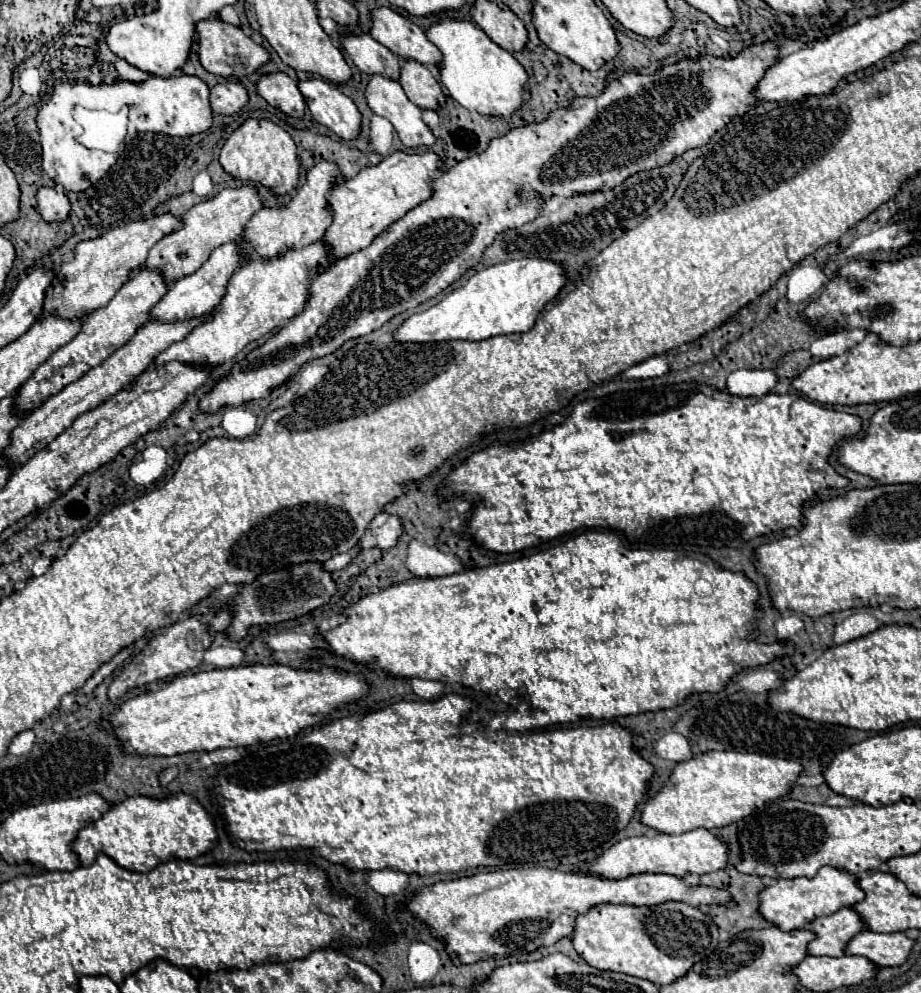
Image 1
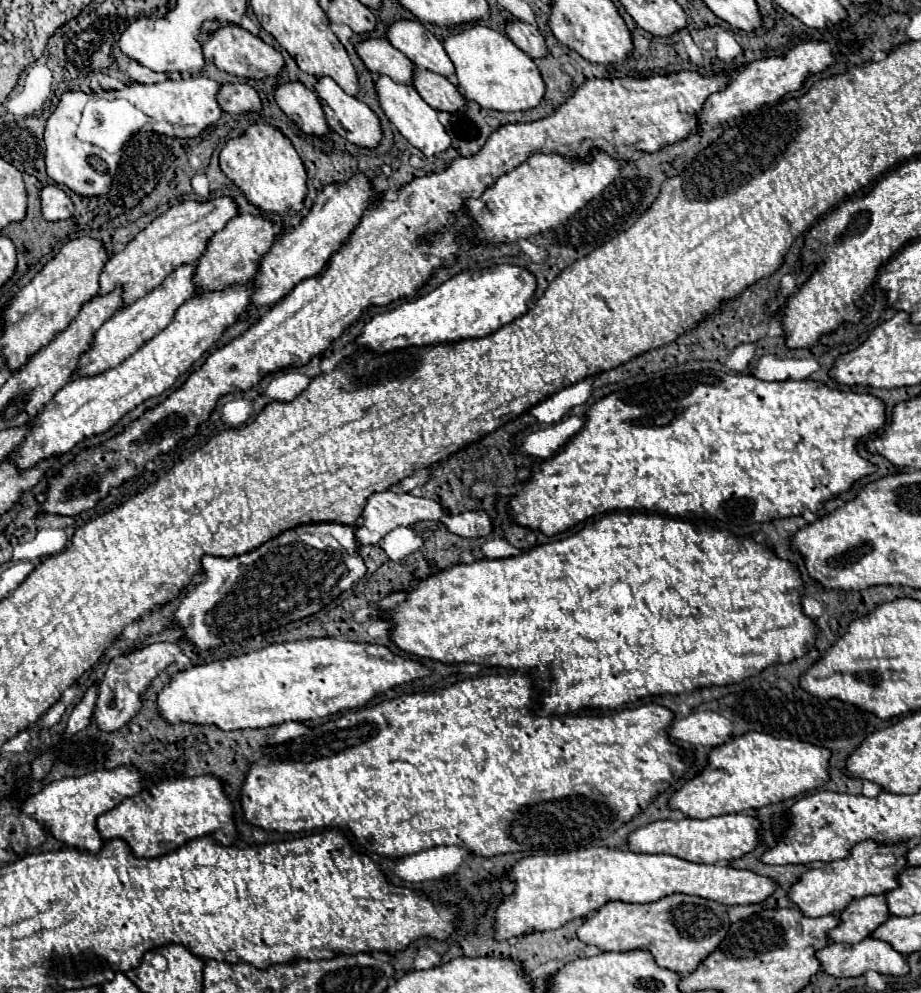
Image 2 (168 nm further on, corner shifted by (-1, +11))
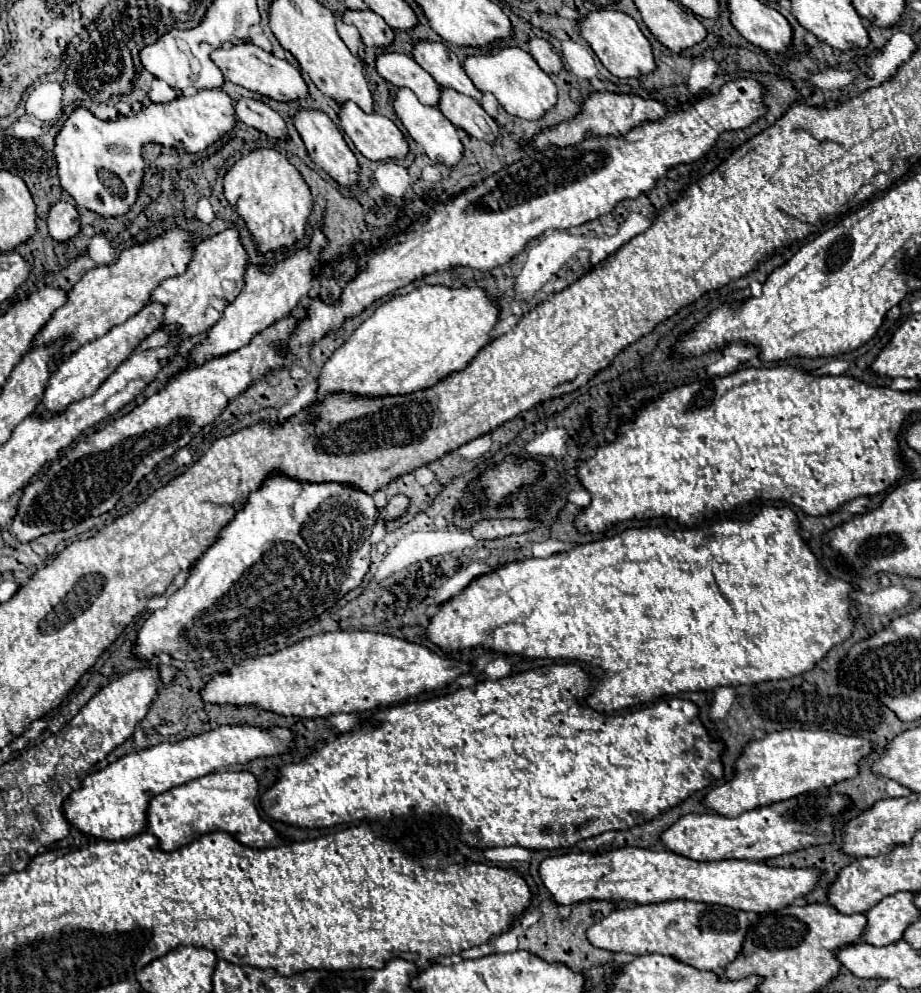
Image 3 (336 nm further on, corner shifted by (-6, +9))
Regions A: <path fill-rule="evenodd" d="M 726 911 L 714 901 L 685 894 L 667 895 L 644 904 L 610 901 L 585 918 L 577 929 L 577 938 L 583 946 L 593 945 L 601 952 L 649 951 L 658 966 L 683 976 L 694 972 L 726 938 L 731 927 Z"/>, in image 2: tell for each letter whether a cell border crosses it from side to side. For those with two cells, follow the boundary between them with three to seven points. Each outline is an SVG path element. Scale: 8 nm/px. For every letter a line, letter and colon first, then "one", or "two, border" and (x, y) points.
A: one

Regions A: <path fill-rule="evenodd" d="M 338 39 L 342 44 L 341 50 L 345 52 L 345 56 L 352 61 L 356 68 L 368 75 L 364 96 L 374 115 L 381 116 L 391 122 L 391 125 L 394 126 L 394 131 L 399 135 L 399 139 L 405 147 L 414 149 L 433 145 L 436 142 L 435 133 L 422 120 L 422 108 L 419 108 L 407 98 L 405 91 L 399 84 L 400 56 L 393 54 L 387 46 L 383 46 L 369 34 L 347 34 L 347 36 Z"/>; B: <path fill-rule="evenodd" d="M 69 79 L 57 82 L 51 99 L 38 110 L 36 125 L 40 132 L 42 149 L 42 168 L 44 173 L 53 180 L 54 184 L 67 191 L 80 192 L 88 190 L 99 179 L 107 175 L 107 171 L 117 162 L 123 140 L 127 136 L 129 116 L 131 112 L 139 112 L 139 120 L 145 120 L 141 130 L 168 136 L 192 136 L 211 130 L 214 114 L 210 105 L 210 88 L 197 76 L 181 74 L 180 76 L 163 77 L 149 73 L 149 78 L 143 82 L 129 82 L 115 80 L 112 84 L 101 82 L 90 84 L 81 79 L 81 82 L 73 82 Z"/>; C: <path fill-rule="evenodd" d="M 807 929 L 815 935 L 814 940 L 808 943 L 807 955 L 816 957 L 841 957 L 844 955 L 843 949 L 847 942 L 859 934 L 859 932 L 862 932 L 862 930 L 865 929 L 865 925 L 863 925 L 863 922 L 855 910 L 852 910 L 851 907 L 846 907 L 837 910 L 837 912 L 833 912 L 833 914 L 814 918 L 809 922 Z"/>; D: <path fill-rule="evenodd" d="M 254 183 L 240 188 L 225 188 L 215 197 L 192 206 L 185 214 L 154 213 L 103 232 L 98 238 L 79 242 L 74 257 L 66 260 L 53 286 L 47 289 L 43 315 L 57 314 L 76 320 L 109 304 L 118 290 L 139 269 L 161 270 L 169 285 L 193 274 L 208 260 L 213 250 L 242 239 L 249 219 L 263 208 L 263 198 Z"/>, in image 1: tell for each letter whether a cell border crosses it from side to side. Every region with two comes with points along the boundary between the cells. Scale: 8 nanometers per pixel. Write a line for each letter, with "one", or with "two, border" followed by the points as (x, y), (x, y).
A: two, border (368, 75), (378, 73), (397, 81)
B: one
C: one
D: two, border (182, 215), (182, 226), (161, 237), (150, 248), (143, 267)

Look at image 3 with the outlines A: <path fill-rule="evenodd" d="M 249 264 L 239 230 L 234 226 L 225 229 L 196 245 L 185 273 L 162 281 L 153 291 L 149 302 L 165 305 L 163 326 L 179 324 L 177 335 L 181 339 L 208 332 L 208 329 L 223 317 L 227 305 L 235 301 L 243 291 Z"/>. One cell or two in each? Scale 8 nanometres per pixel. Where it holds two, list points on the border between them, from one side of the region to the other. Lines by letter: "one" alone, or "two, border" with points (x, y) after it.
A: one

